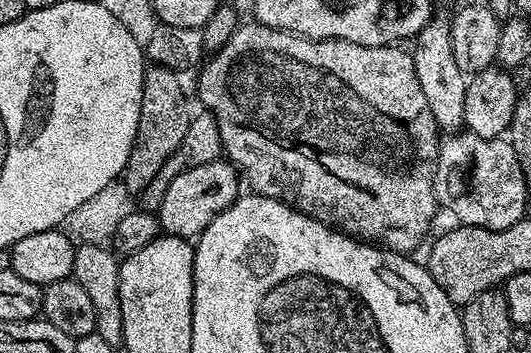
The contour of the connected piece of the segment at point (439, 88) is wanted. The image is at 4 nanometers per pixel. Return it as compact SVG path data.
M440 16L434 17L417 35L415 43L417 47L412 47L411 53L415 72L419 80L419 88L423 88L425 105L427 107L428 117L434 118L438 129L443 132L457 132L465 126L465 83L467 75L455 64L455 52L451 52L451 36L449 35L449 22L441 19Z

